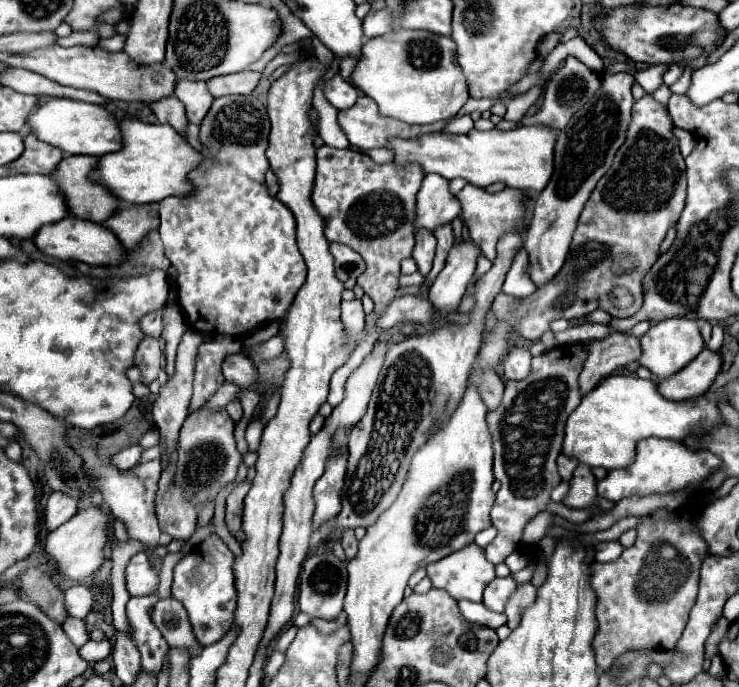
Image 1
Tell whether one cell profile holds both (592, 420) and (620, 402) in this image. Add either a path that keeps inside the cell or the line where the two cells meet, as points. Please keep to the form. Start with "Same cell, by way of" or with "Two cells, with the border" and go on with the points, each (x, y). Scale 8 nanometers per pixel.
Same cell, by way of (606, 418)

